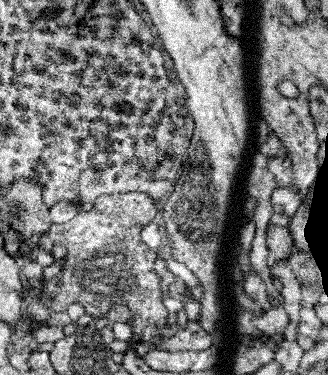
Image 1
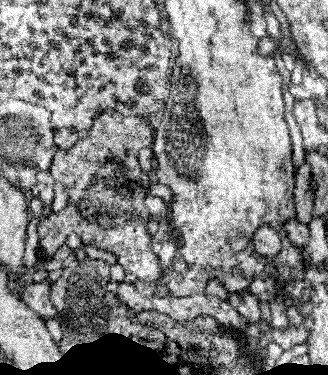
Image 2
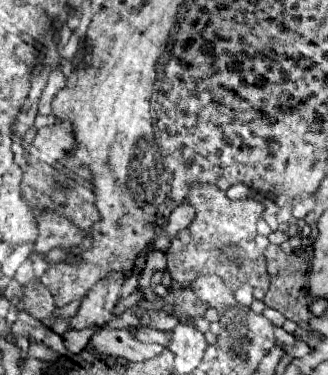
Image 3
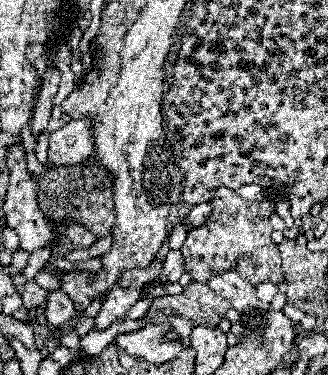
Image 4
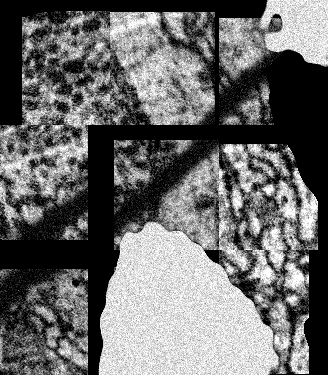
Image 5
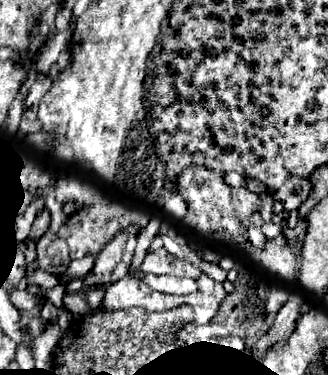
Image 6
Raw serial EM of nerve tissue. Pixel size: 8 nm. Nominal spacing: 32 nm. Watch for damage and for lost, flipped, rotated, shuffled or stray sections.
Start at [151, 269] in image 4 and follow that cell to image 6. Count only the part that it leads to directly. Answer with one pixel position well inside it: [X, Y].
[114, 262]

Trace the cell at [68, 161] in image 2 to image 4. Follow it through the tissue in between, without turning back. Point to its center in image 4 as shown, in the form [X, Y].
[238, 236]

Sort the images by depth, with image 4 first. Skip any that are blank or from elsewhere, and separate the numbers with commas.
4, 3, 6, 1, 5, 2

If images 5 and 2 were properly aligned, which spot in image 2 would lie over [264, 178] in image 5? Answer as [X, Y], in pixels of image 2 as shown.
[327, 143]

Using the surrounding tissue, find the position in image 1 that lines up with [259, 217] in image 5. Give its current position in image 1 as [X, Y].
[268, 245]

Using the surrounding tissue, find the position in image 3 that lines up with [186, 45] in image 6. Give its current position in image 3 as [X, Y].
[193, 59]

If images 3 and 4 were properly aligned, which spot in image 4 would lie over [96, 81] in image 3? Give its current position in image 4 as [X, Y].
[107, 83]

